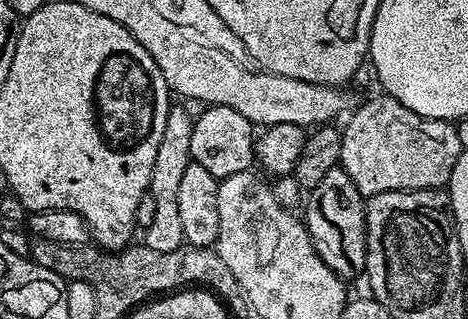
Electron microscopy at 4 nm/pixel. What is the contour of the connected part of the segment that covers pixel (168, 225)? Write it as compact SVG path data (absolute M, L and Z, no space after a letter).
M173 104L167 112L167 124L163 124L163 140L159 140L159 152L155 152L155 168L151 168L147 191L155 200L155 217L151 219L151 224L143 227L143 244L155 252L175 252L186 245L179 216L179 184L187 168L194 162L191 156L193 119L192 113L188 114L183 107Z

